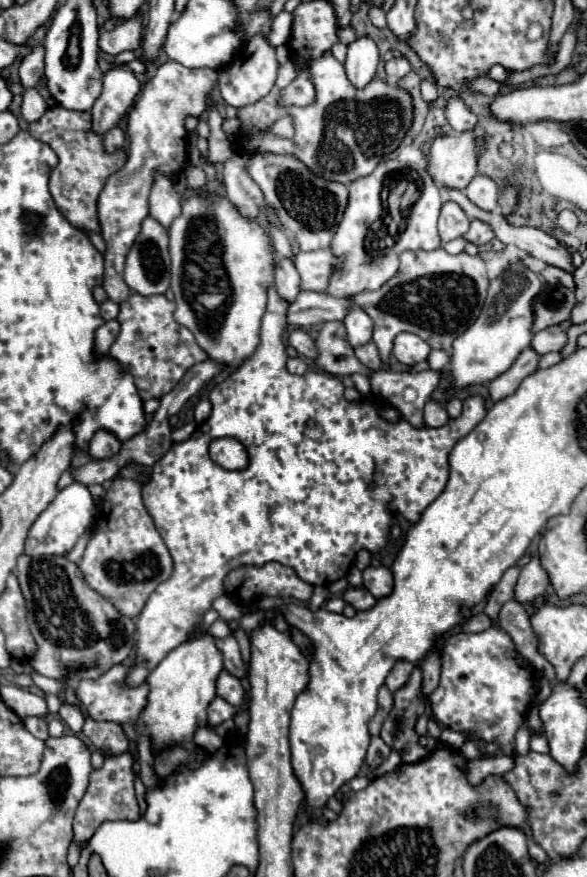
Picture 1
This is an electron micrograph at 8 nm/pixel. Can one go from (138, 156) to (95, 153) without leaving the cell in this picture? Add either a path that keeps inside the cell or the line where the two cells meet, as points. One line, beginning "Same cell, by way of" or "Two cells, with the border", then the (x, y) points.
Two cells, with the border (100, 233), (97, 210), (99, 194), (105, 187), (105, 182), (127, 162), (128, 152), (126, 148)

